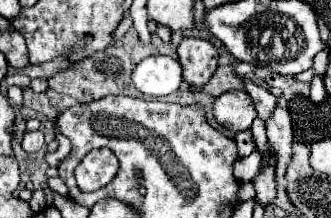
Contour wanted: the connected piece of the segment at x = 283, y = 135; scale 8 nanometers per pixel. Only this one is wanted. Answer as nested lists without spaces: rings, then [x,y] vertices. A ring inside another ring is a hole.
[[[281,103],[275,105],[271,117],[265,121],[267,139],[277,155],[277,175],[283,177],[287,169],[287,161],[291,159],[291,117],[287,107],[281,107]]]

